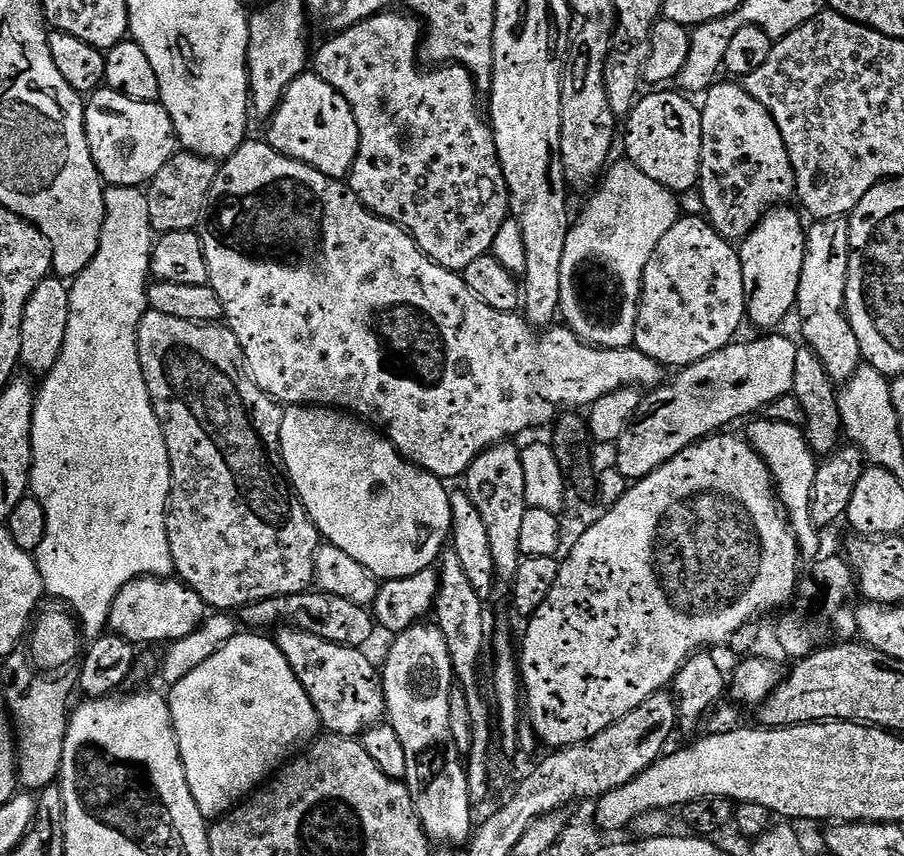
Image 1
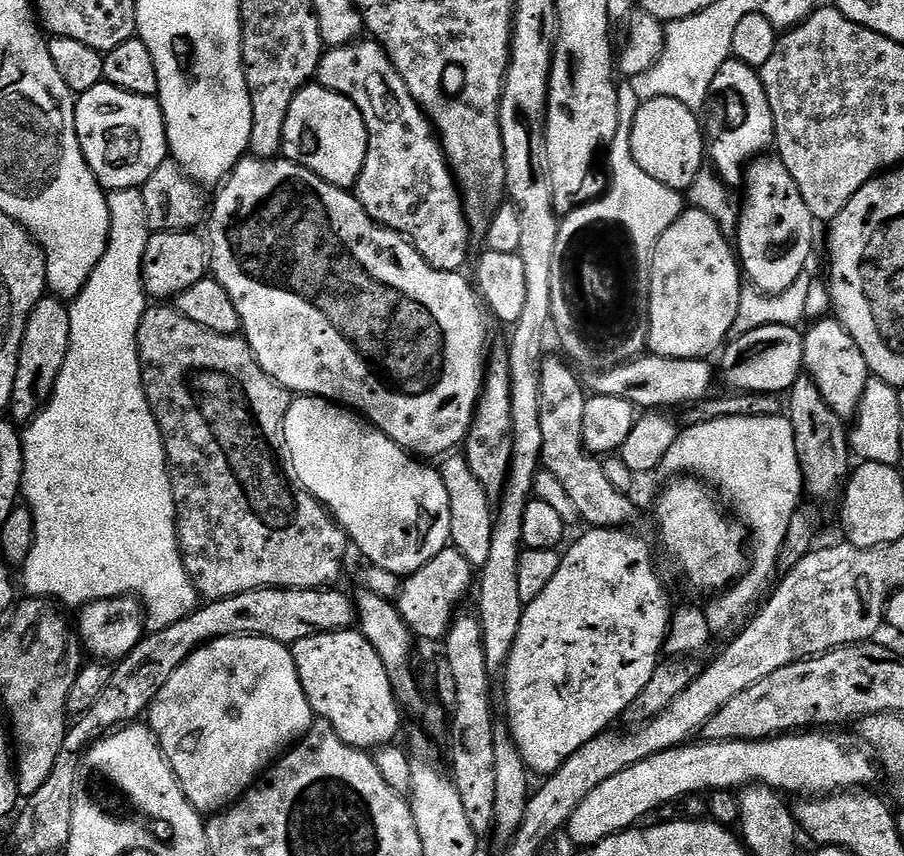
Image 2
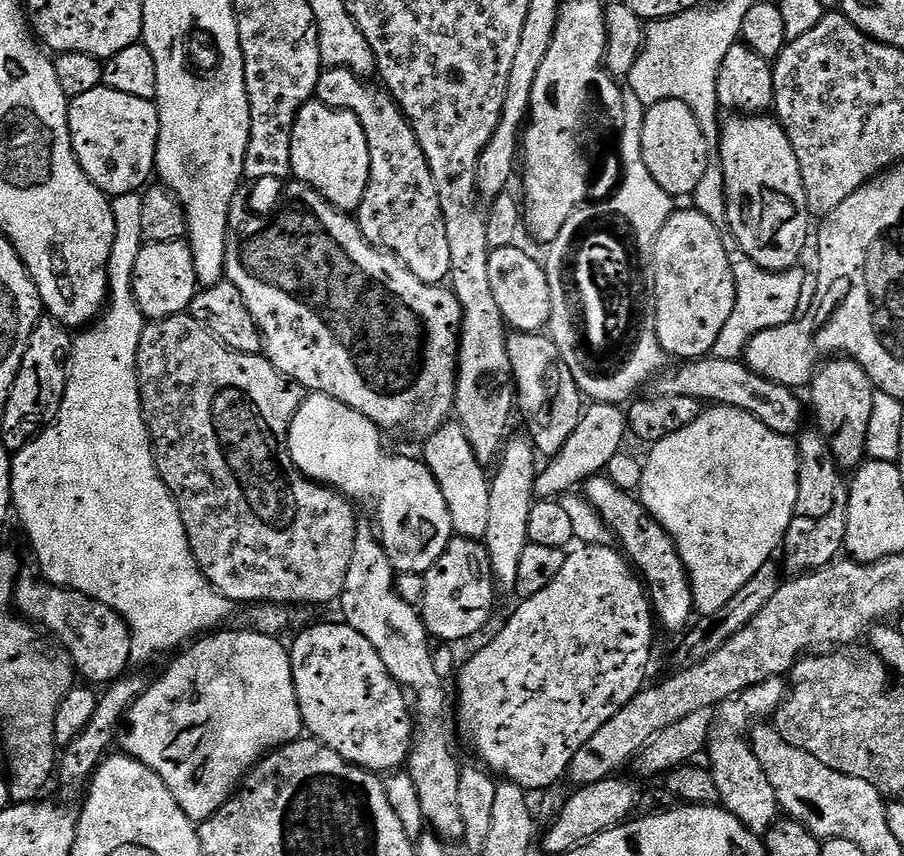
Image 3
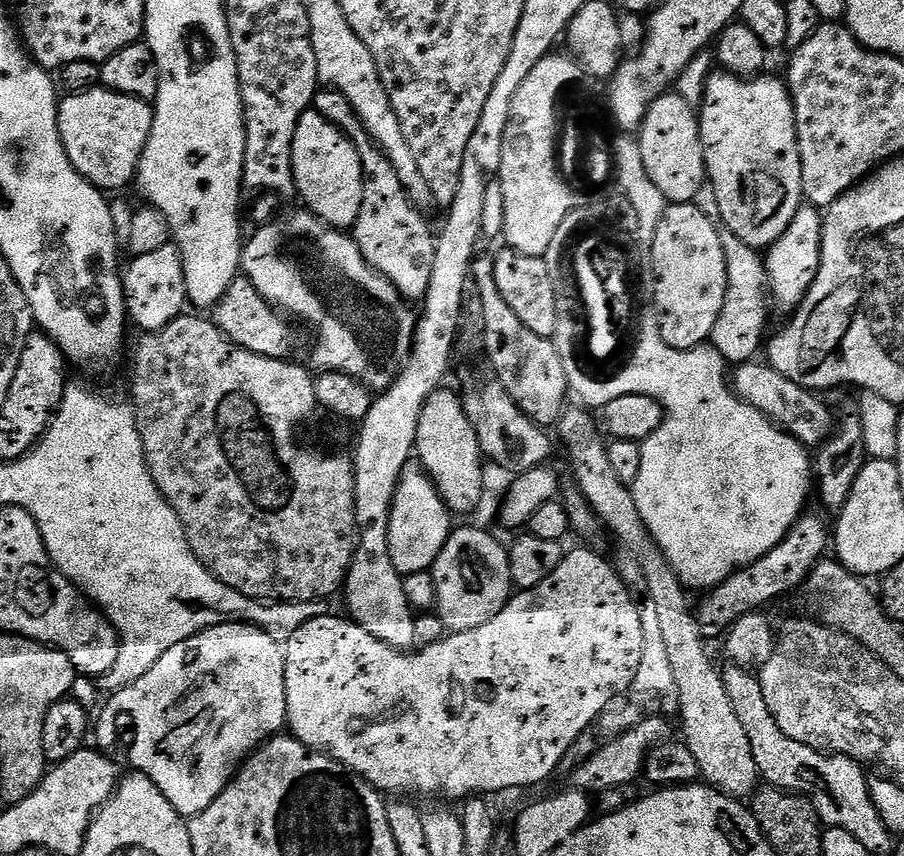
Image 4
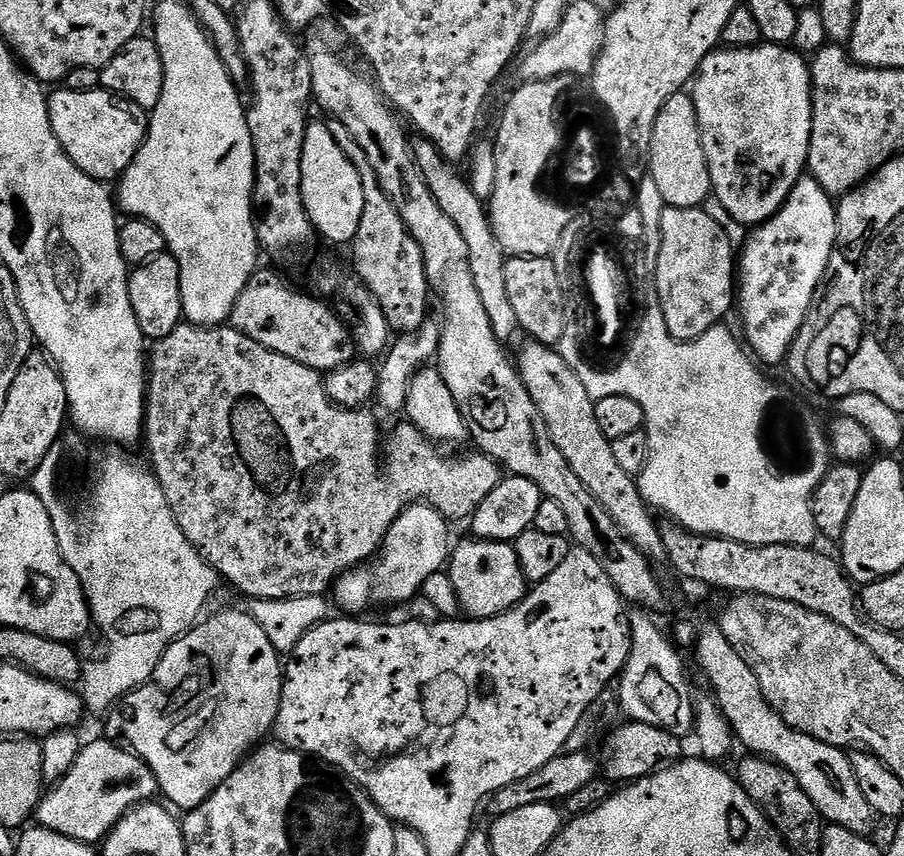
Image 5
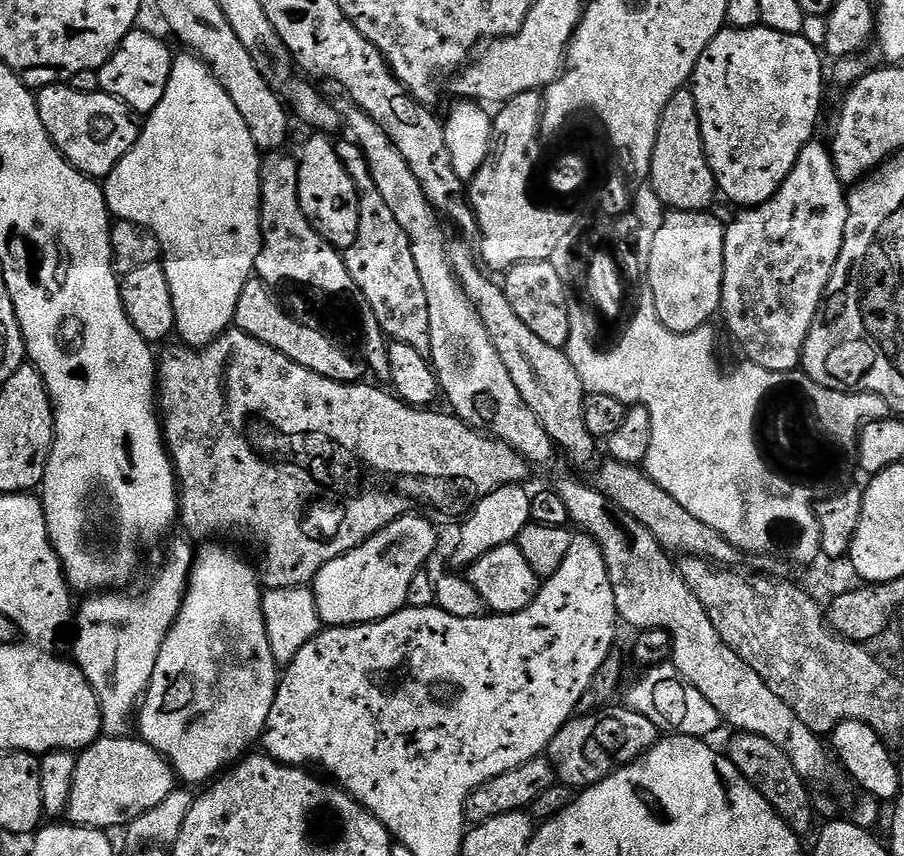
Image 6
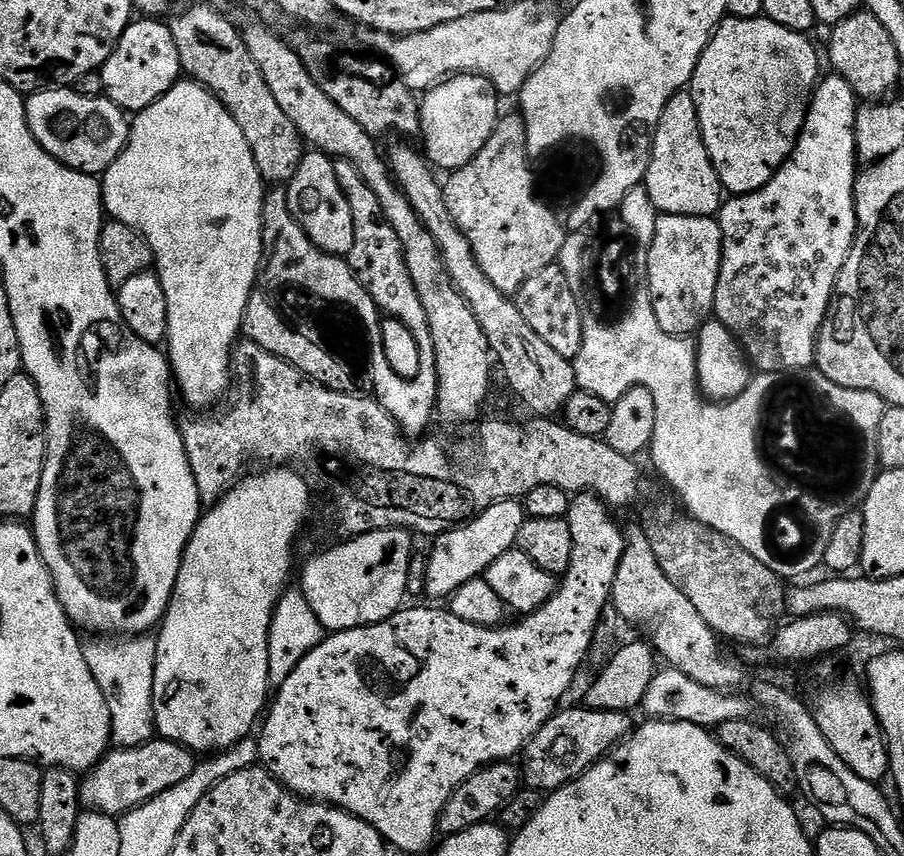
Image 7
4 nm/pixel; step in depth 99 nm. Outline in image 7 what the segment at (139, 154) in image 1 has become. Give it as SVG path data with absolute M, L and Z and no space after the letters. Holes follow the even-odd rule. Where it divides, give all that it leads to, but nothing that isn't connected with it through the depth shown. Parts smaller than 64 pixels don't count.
M68 86L43 88L40 92L33 92L27 97L24 109L30 130L38 144L42 146L42 150L46 150L46 154L50 154L67 168L73 168L87 176L99 177L107 172L108 167L118 158L118 154L122 154L128 141L129 113L114 102L110 102L105 95L83 96L82 93Z

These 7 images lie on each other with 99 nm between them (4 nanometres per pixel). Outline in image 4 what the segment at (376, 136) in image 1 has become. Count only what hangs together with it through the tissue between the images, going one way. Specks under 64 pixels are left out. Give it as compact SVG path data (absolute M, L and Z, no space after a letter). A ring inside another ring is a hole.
M321 87L314 101L315 111L322 114L331 124L336 124L356 143L358 154L362 158L364 171L364 193L362 210L358 210L356 225L350 230L362 258L378 274L382 274L399 290L401 296L409 302L423 301L430 286L430 276L434 270L437 233L432 232L423 211L413 204L408 192L402 186L388 155L372 141L371 134L365 130L356 111L342 93L333 88Z

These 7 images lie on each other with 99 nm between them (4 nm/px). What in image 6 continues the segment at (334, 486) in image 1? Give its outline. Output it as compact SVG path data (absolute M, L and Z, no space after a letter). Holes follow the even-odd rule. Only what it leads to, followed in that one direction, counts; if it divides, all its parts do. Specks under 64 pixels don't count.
M404 516L334 562L326 562L314 581L321 625L374 624L405 607L410 582L436 552L436 532L437 525L423 516Z

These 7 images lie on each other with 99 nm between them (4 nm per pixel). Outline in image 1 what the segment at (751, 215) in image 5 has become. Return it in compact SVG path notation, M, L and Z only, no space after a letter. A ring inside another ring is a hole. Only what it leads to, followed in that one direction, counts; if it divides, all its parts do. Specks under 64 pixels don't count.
M792 206L770 208L760 219L760 225L745 236L738 251L742 262L744 303L749 321L772 330L796 307L798 282L802 278L802 262L806 250L806 224L800 221L801 213Z

